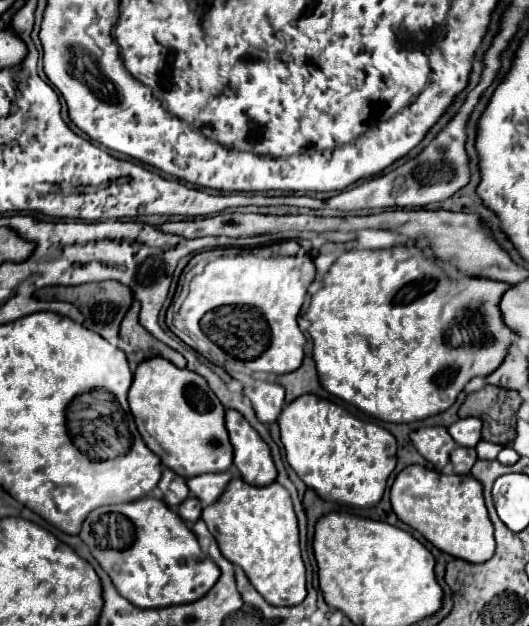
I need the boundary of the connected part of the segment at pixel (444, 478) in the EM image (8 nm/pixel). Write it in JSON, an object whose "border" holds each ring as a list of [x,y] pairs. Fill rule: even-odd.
{"border":[[[421,465],[405,467],[391,487],[391,505],[403,523],[455,559],[485,563],[495,553],[493,525],[483,501],[483,487],[471,475],[443,475]]]}

